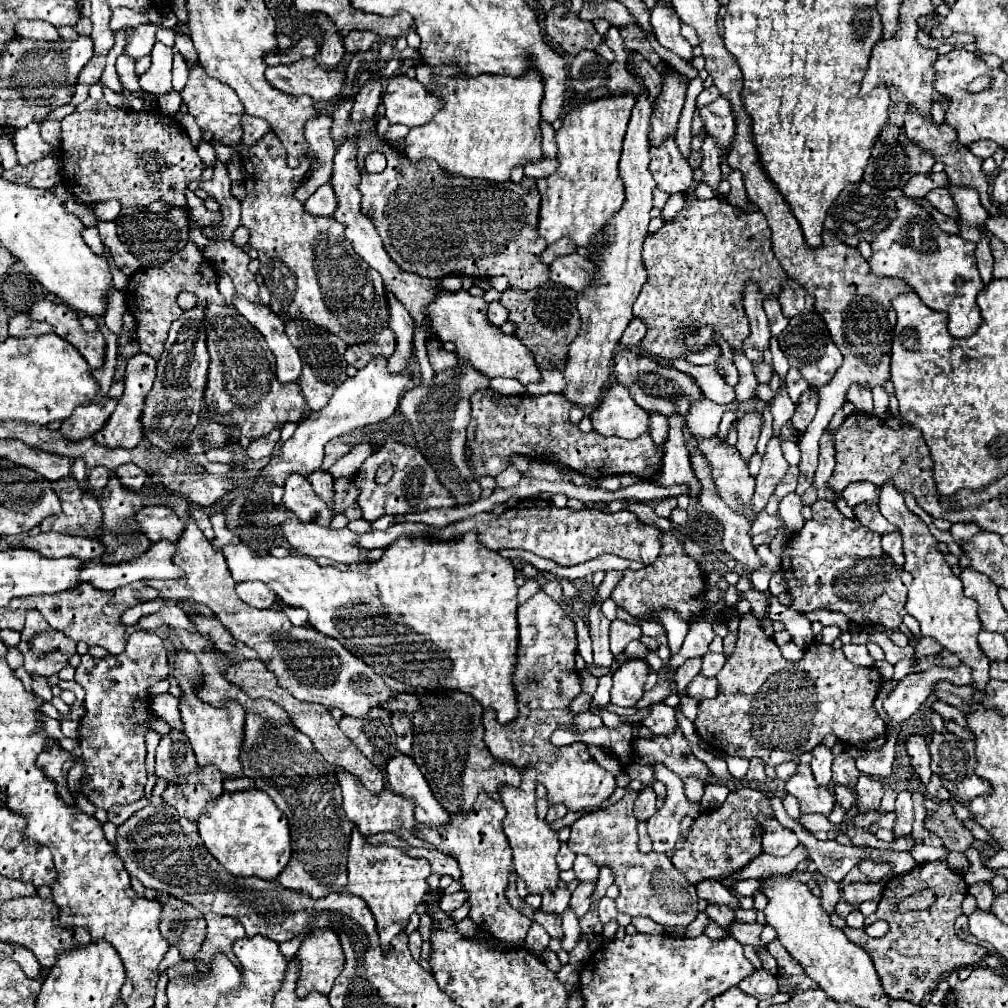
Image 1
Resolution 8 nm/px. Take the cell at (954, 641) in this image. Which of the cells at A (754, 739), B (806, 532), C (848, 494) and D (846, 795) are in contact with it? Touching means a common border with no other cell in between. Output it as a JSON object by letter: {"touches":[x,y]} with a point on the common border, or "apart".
{"A":"apart","B":{"touches":[908,588]},"C":{"touches":[879,495]},"D":"apart"}

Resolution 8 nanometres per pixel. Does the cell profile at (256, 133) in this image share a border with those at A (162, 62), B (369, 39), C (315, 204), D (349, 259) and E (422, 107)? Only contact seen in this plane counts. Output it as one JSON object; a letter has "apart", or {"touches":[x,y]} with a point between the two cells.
{"A":"apart","B":"apart","C":"apart","D":{"touches":[257,143]},"E":"apart"}

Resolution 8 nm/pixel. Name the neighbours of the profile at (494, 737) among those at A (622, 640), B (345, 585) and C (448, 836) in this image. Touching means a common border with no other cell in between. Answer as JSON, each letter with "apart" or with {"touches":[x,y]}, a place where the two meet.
{"A":"apart","B":{"touches":[512,678]},"C":"apart"}

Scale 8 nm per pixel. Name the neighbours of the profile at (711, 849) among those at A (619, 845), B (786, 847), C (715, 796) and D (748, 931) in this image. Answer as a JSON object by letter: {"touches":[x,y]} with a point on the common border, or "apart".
{"A":{"touches":[679,871]},"B":{"touches":[762,828]},"C":{"touches":[719,805]},"D":"apart"}

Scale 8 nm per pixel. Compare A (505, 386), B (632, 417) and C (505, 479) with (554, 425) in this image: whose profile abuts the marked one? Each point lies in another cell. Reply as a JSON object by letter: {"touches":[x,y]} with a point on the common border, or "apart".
{"A":{"touches":[503,393]},"B":{"touches":[618,436]},"C":{"touches":[502,471]}}

